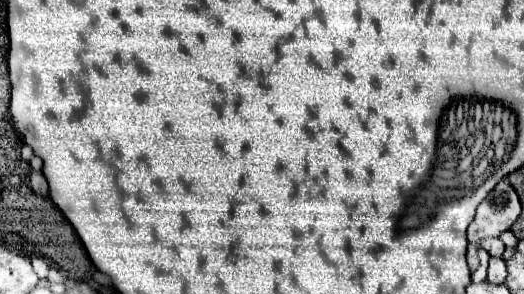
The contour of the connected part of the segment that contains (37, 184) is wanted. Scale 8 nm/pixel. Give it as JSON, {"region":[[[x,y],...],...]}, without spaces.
{"region":[[[32,172],[32,176],[30,176],[30,186],[32,186],[32,190],[36,192],[36,194],[40,194],[40,196],[48,196],[48,182],[46,182],[46,178],[40,174],[40,172]]]}

